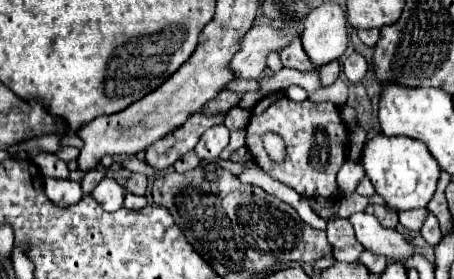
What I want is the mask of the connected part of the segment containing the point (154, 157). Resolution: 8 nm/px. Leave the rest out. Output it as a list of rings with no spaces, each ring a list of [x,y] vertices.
[[[202,112],[192,114],[178,130],[166,134],[164,138],[148,146],[146,162],[158,170],[170,168],[180,156],[194,150],[196,142],[210,126],[216,126],[222,122],[224,122],[224,114],[216,114],[216,116],[204,116]]]

